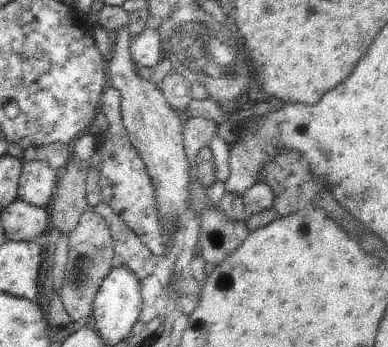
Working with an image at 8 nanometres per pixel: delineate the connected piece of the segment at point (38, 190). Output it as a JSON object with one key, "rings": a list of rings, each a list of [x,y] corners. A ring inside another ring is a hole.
{"rings":[[[45,161],[25,162],[19,175],[17,197],[31,206],[49,209],[59,174]]]}

